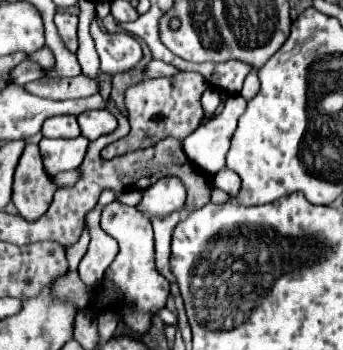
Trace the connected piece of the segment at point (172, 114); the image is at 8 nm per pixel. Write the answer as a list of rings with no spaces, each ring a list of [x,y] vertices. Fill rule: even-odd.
[[[180,72],[172,78],[148,78],[130,90],[126,90],[126,106],[128,106],[128,120],[130,120],[130,134],[126,138],[120,138],[106,146],[102,150],[104,160],[112,160],[116,156],[128,154],[132,150],[144,150],[148,146],[154,146],[156,142],[172,136],[178,140],[184,140],[188,134],[192,134],[202,120],[206,118],[204,108],[200,104],[202,92],[208,88],[204,82],[204,76],[198,72]]]

